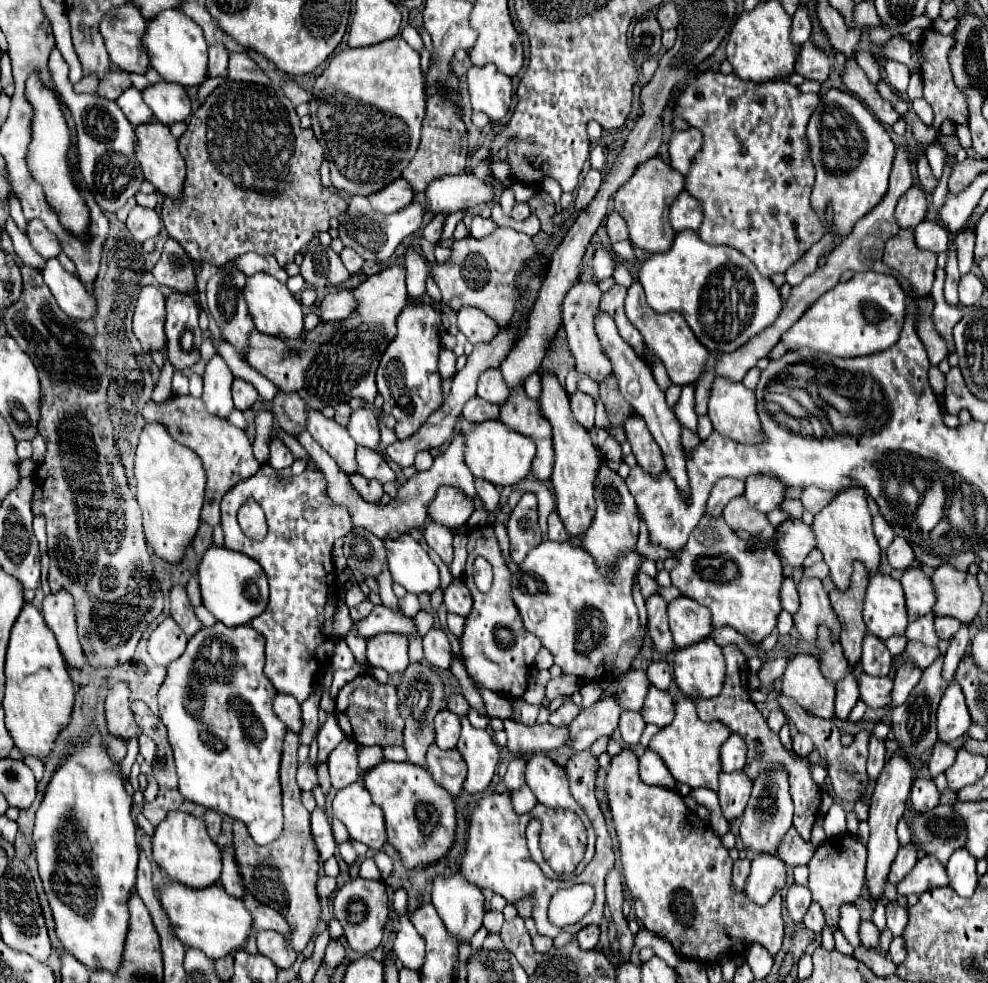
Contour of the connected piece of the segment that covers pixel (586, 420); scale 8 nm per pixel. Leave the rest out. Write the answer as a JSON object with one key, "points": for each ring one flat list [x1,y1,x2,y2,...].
{"points":[[575,391,571,395,571,411,575,415,575,419,587,429,593,429,593,419,595,419,595,399,587,393]]}

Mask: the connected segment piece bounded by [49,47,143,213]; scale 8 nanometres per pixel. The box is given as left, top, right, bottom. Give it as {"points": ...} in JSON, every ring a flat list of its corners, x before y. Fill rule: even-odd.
{"points":[[51,51,49,55,49,69,51,69,51,75,53,75,53,81,55,81,55,87,59,89,59,93,63,95,65,103,69,105,71,113,73,113,73,119,77,123,77,151,79,151,79,173,81,173,81,179,85,183,85,187,93,193,93,199,99,203,99,207,103,207,103,211,119,211,125,201,129,197,133,197,141,183,143,183,143,171,141,171,141,165,139,161,135,159,135,147,137,147,137,139,135,139,135,129,131,127,131,123,127,121,127,117,123,115,123,111,119,109,119,105,115,101,109,101,105,97,99,97,99,95,83,95,83,93,75,93,69,79,67,79,67,63,63,61,61,53,57,51]]}

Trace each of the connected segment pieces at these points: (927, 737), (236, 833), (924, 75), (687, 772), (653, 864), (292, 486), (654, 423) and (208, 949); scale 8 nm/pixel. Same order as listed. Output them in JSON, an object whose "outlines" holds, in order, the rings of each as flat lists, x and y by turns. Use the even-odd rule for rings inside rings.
{"outlines":[[[939,657,931,667,923,671,921,681,915,685,907,701,891,709,891,725,895,733,895,743,899,745,899,751,903,751,903,755,907,755,909,759,919,759,925,751,929,751,937,743,935,713,937,713,939,699,943,697,943,691,947,689,945,679,941,677,941,665,943,665,943,657]],[[287,729,285,743,283,743,283,757,281,757,281,793,283,793,283,815,285,815,285,827,283,833,269,845,261,847,257,845,249,835,245,827,239,827,239,821,233,821,233,841,235,841,235,853,239,863,239,873,243,879,243,887,247,893,251,893,257,901,267,903,289,921,291,925,291,947,295,947,297,953,305,949,309,939,313,937,319,917,321,917,321,903,317,895,317,871,319,871,319,851,311,837,311,821,309,811,301,803,301,789,295,781,297,771,297,749,299,749,299,735]],[[925,29,923,31,923,39,921,39,921,53,925,57,923,65,921,65,921,79,923,79,923,99,933,107,935,111,935,121,933,127,939,129,943,125,943,121,951,121,953,125,967,125,969,121,969,105,967,105,967,97,963,95,963,91,959,91,953,83,953,75,951,75,951,67,947,61,949,51,955,45,955,35,941,35,933,29]],[[681,697,675,707,675,719,669,727,663,727,653,739,651,747,661,759,667,763,671,775,679,783,689,783,693,789,705,787,717,793,719,789,719,773,721,773,721,757,719,749,729,739,731,731,723,727,723,723,705,723,699,719,695,703,687,697]],[[623,749,611,759,611,769,607,773,607,801,619,837,625,885,637,919,647,931,665,937,681,959,699,961,703,965,719,963,721,953,727,953,729,959,735,961,735,957,743,955,751,943,763,945,771,955,779,953,785,933,781,919,781,893,777,891,765,905,755,905,745,891,737,891,731,881,733,861,711,825,699,819,699,815,683,803,677,791,645,785,639,779,637,757,629,749]],[[263,463,253,477,235,485,223,497,221,527,225,533,225,547,255,559,269,577,271,597,269,597,267,611,251,621,251,627,257,629,267,641,267,645,265,645,265,653,267,653,265,675,273,683,277,693,293,695,299,703,303,703,315,691,315,681,317,681,315,677,323,669,323,665,329,663,329,659,333,657,333,649,339,641,339,637,333,633,333,615,337,609,337,599,335,599,337,579,335,579,331,549,333,549,333,541,337,537,343,537,353,529,351,515,349,515,347,507,337,505,329,499,325,477,319,471,305,469,301,475,281,475,271,465],[247,497,253,497,263,507,265,517,267,517,269,529,267,529,265,539,261,539,261,541,243,535,243,531,239,529,237,512]],[[597,311,595,315,595,333,609,357,609,361,613,363,613,373,619,381,619,389,621,395,629,401,629,405,645,419,653,439,657,441,657,445,663,451,663,459,667,465,667,473,669,477,675,481,677,489,681,491,681,495,691,497,691,489,689,489,689,477,687,477,687,467,685,467,685,457,683,457,683,445,681,445,681,425,675,417,675,413,667,407,665,403,665,393,659,391,659,387,655,387,655,379,651,379,651,371,647,371,647,363,643,363,643,359,639,359,631,347,627,347,627,343,619,337,615,321,609,315,603,315]],[[175,881,163,885,159,901,169,915,171,927,177,935,177,939,187,945,201,949,209,959,221,959,229,955,231,951,239,951,245,947,251,929,253,919,251,913,245,909,243,899,237,899,229,895,223,885,209,885,205,889,191,889,185,885,179,885]]]}

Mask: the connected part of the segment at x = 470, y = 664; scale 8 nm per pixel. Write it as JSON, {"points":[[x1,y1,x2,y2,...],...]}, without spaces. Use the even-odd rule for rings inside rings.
{"points":[[487,535,477,539,467,557,467,567,465,567,465,585,473,595,473,611,465,621,465,631,461,637,461,653,465,659,467,673,475,679,475,683,503,697,517,699,527,689,527,673,533,667,537,651,541,649,541,639,537,635,531,635,531,631,523,627,523,621,519,619,519,611,515,611,515,605,511,603,511,595,507,595,509,583,511,583,511,571,505,567,497,537],[479,555,483,555,493,567,493,587,489,593,481,593,473,583,471,567,475,557]]}

